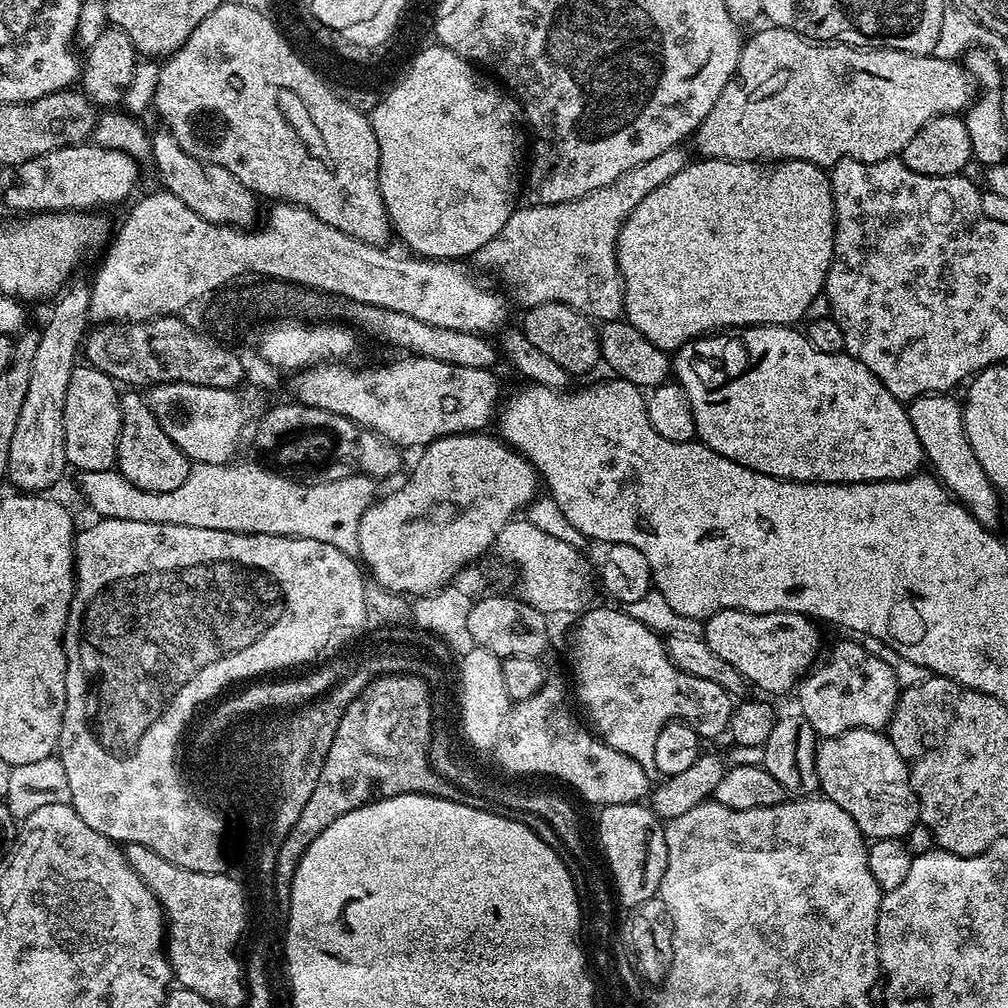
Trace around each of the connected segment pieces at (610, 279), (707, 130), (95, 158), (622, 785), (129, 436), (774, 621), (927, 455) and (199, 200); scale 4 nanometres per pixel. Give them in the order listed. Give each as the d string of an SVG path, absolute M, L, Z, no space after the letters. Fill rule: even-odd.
M680 150L663 152L658 154L658 158L646 162L634 170L626 170L626 174L622 174L612 184L607 184L605 188L600 188L596 192L586 194L582 198L574 198L570 202L558 202L555 206L517 207L512 217L508 219L508 224L502 226L502 230L498 234L494 234L494 238L490 242L486 242L484 248L479 248L476 252L474 257L475 263L484 264L485 270L488 272L500 272L501 278L508 280L510 287L520 288L516 292L516 300L522 304L521 306L531 306L540 303L564 303L571 305L575 311L587 314L596 322L619 320L622 316L622 281L620 279L620 268L614 263L614 241L620 233L620 226L624 224L628 215L632 213L634 206L638 206L638 202L642 202L642 198L646 198L646 194L650 194L650 190L658 190L658 186L662 182L666 182L666 178L678 174L678 170L682 170L685 163L686 157L680 153Z
M764 26L761 32L743 41L740 50L740 61L736 73L730 82L718 94L718 102L706 114L706 118L694 133L696 148L701 157L706 160L754 160L757 162L779 162L781 160L805 160L817 164L820 168L828 170L840 160L857 160L858 162L882 162L899 157L904 147L922 130L926 122L936 116L951 116L960 114L967 109L974 99L974 85L963 65L956 60L943 60L937 56L919 56L902 50L889 48L854 48L851 44L837 44L835 42L821 42L810 40L808 37L791 32L788 28Z
M85 142L50 150L16 169L16 181L4 192L4 204L12 214L96 210L99 204L120 204L136 188L141 165L122 150L110 150Z
M552 678L545 679L541 688L530 698L515 701L509 707L506 735L494 745L496 760L506 771L517 772L520 776L553 776L554 779L569 784L582 799L589 800L590 803L596 804L595 806L635 804L641 798L647 797L650 792L649 769L638 766L634 758L626 758L626 754L614 750L581 724L576 721L575 714L568 709L568 704L564 701L563 686Z
M136 390L120 392L120 441L116 447L115 467L134 486L151 492L175 490L186 482L190 461L184 451L170 438L154 418L147 399Z
M722 610L703 621L702 639L714 654L718 654L718 658L730 662L751 687L753 684L772 697L791 688L793 691L798 681L817 663L821 652L820 632L816 628L819 628L817 621L797 612Z
M933 394L912 400L907 405L910 426L914 426L914 434L918 434L925 461L929 465L932 463L931 471L936 479L963 504L978 523L992 530L1000 520L1002 497L990 482L990 478L986 478L982 462L974 458L974 446L970 446L970 438L966 438L964 429L964 409L961 401L954 397L952 394Z
M159 130L151 133L152 159L151 163L156 164L156 172L160 175L163 191L174 194L194 214L206 218L206 222L215 224L228 224L232 228L248 228L255 225L257 193L252 192L230 170L222 170L222 166L214 166L205 160L194 158L174 139L171 131Z

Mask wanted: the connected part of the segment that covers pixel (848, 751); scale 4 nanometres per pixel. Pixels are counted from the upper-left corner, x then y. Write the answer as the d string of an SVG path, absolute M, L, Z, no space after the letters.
M855 728L821 739L816 746L819 791L854 818L858 830L869 841L907 837L920 819L920 803L912 789L908 763L894 750L894 742L883 731Z

